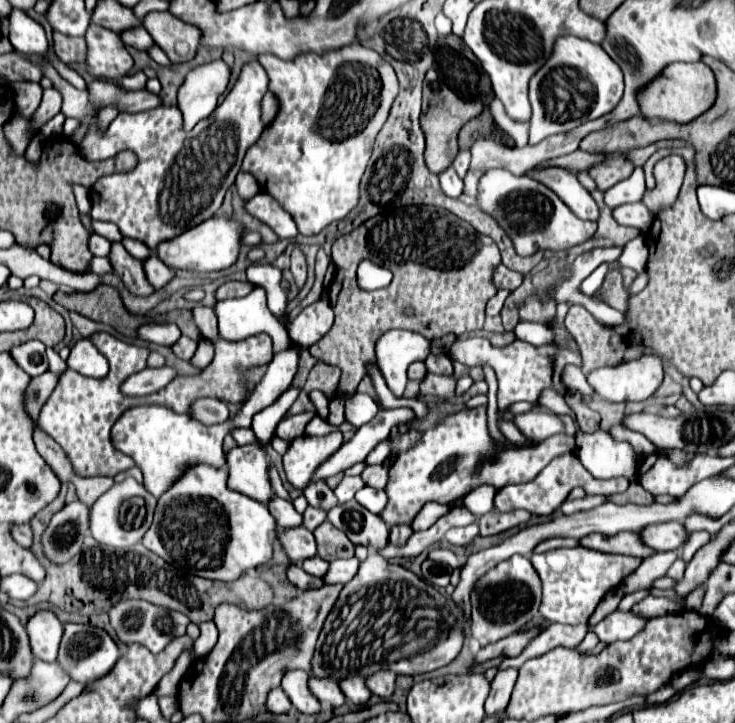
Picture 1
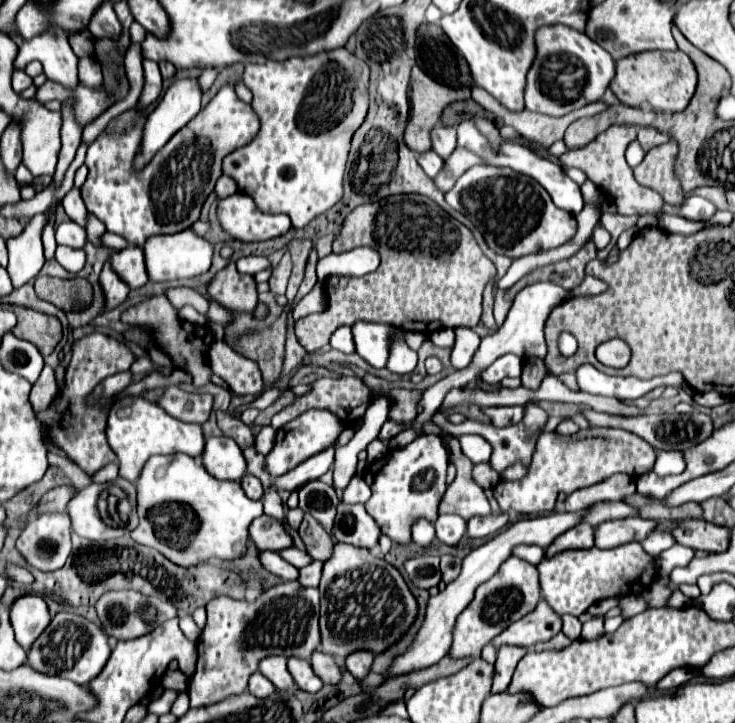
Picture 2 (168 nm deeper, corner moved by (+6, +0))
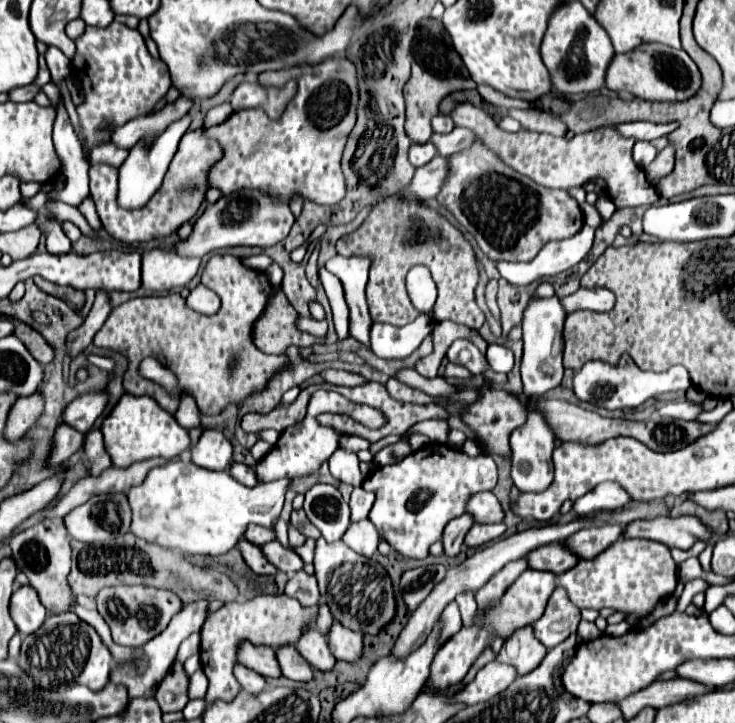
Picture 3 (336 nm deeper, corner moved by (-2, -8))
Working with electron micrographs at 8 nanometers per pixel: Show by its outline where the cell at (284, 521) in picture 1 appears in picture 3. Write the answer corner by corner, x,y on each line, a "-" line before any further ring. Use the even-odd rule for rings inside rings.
232,462
232,468
228,468
228,472
240,482
240,484
244,484
244,486
256,486
256,474
254,474
254,470
250,468
250,466
246,466
246,464
240,464
240,462

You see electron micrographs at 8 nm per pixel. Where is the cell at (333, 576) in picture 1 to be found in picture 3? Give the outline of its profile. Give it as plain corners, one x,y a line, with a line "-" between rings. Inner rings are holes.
304,570
296,572
284,588
286,596
292,596
294,600
300,600
300,604
306,606
316,606
320,600
320,592
318,592
318,584
316,584
316,576
308,576

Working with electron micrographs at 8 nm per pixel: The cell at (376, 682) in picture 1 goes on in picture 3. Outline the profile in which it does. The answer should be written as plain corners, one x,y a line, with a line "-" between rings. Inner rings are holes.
336,620
328,630
328,644
338,660
358,660
362,654
362,634
344,628

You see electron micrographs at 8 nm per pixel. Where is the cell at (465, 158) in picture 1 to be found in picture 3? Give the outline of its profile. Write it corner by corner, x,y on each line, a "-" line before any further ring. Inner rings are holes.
436,114
432,118
432,128
434,128
434,132
450,132
454,128
454,122
446,114

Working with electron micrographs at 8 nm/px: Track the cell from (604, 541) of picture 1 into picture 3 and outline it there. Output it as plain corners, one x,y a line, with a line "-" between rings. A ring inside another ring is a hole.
546,544
544,548
536,548
536,552
528,552
528,566
534,570
548,570
562,574
568,568
576,566
578,558
564,548
564,544

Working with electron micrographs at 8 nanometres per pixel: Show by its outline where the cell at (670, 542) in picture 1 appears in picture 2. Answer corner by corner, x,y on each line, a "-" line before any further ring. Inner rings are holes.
638,516
604,522
596,526
596,548
618,548
628,542
642,542
656,530
656,526
656,520
644,520

